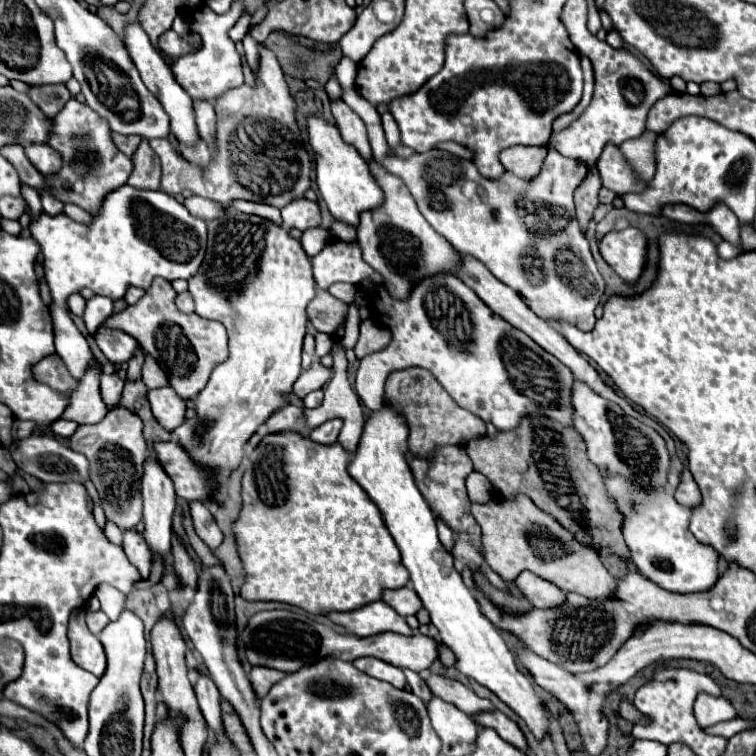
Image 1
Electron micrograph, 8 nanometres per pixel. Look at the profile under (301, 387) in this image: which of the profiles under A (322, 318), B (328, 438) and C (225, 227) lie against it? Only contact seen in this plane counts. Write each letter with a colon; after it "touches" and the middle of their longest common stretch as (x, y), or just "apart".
A: apart
B: apart
C: touches (296, 379)

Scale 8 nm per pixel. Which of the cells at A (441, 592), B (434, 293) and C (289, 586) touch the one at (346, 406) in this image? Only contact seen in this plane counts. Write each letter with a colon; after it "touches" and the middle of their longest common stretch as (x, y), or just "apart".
A: touches (361, 434)
B: touches (359, 399)
C: touches (345, 448)

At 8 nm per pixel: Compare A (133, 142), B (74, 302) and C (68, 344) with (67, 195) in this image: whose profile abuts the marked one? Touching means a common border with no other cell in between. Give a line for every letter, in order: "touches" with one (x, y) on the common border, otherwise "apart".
A: touches (118, 148)
B: apart
C: touches (108, 194)

